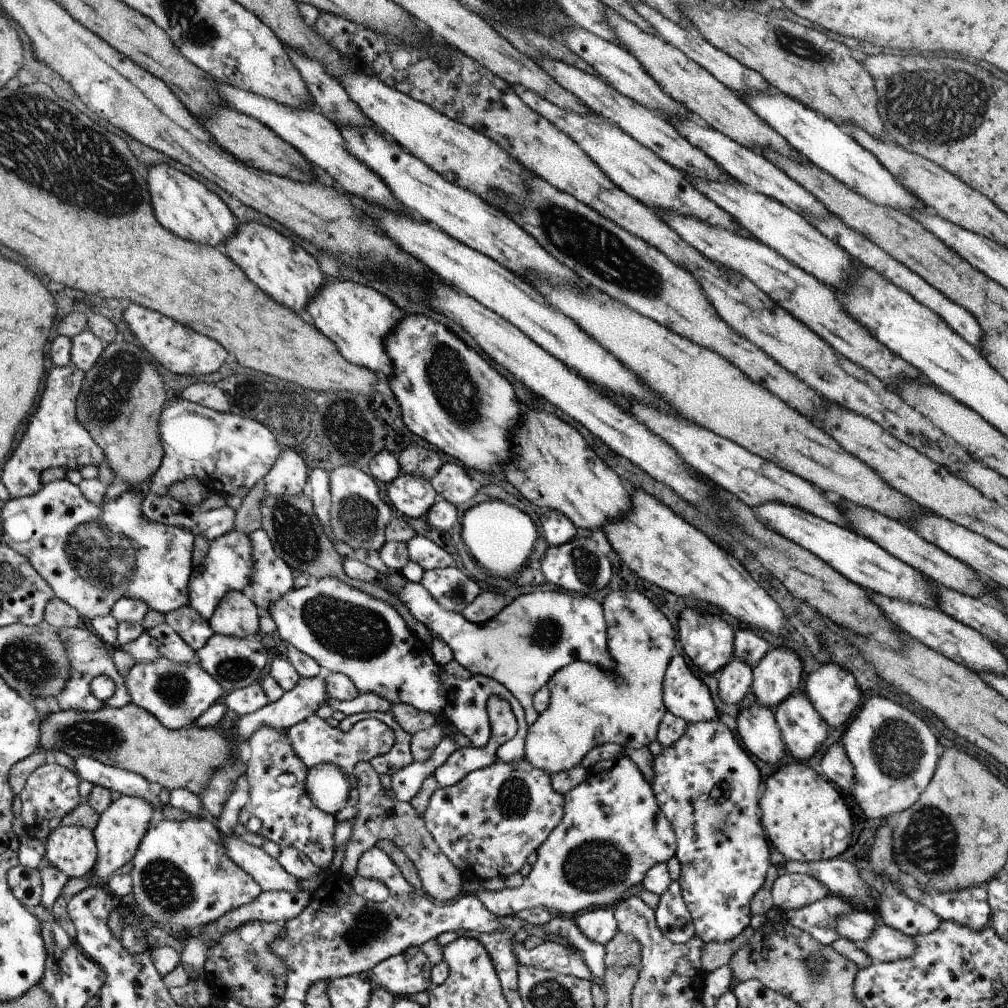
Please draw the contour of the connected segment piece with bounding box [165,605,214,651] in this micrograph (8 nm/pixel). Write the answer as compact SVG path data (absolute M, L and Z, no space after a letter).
M190 605L165 613L165 623L171 625L196 651L200 650L214 633L208 620L204 620L204 616L200 616Z

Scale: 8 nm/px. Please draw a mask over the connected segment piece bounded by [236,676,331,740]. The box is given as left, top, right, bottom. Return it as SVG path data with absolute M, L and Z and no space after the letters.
M314 676L314 678L300 678L298 684L292 690L286 691L280 700L276 700L274 703L269 702L266 707L252 714L241 716L238 724L236 724L236 732L238 732L240 740L249 740L256 731L259 731L264 726L286 731L300 721L314 715L315 712L318 712L319 708L325 702L328 702L330 697L327 692L327 682L319 676Z

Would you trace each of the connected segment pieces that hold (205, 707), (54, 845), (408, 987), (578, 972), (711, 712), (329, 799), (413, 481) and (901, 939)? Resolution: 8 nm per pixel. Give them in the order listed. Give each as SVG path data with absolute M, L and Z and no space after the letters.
M167 657L151 663L135 663L125 680L131 703L147 709L172 730L191 727L226 694L219 681L198 663L177 664Z
M58 827L45 840L45 860L71 878L92 873L98 862L94 832L84 827Z
M410 945L402 954L379 962L368 974L372 984L397 997L413 998L432 986L433 964L419 946Z
M539 941L534 949L527 950L523 942L514 948L516 959L520 965L552 970L566 976L595 981L592 972L582 956L576 956L568 946L558 942Z
M676 652L666 669L662 694L667 712L687 723L715 720L718 716L706 683L693 674L686 660Z
M316 764L307 768L306 794L320 810L335 815L347 806L353 781L336 764Z
M404 472L394 478L388 488L389 503L395 513L410 518L420 518L427 514L437 496L428 479Z
M885 924L876 926L866 942L854 942L854 944L864 950L874 963L889 963L912 958L916 952L914 937L900 930L888 928Z

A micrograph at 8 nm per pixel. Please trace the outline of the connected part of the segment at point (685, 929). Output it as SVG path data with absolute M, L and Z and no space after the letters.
M671 881L668 890L659 896L655 918L658 928L673 943L685 943L695 936L693 918L681 895L678 881Z

